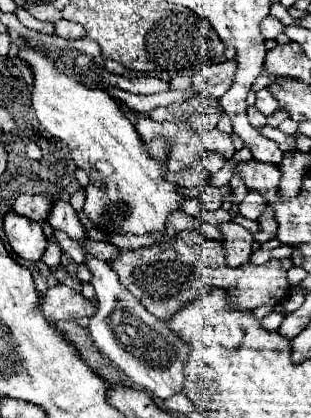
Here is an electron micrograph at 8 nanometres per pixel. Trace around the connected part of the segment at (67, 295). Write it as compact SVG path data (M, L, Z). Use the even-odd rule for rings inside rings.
M54 285L50 287L42 299L40 307L46 315L46 321L70 321L80 317L92 317L96 311L96 303L84 299L74 289L68 289L66 285Z

